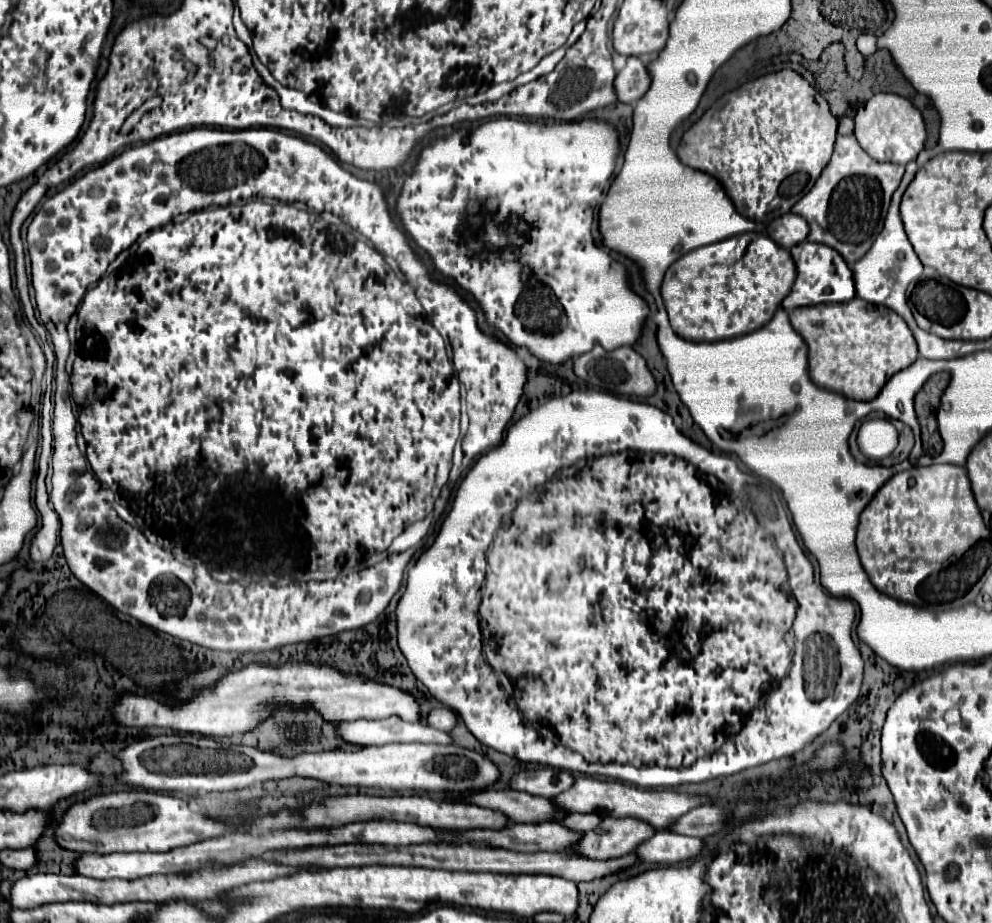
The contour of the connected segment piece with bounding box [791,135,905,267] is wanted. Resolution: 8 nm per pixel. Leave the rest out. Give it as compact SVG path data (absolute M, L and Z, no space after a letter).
M839 135L829 165L815 181L815 187L799 199L795 207L791 207L791 213L801 215L809 223L811 231L807 241L839 251L849 267L853 267L853 263L871 249L875 237L881 233L891 195L899 187L903 173L905 167L899 163L879 163L871 159L853 135Z

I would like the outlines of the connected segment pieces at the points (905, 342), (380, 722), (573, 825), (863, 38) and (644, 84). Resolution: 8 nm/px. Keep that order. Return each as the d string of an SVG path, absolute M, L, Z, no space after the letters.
M857 297L837 305L799 307L789 311L789 319L807 343L811 381L855 401L875 399L895 373L917 359L917 345L907 323L895 311L875 307Z
M399 717L389 719L355 719L339 725L339 737L347 743L361 747L385 745L385 743L443 743L451 745L451 737L443 731L435 731L431 725L407 723Z
M575 813L575 815L567 815L567 817L563 819L563 827L571 829L571 831L585 833L585 831L595 829L595 827L599 825L599 821L601 821L601 819L603 819L601 815L591 815L591 813L581 815L581 813Z
M867 33L859 35L859 39L857 39L857 49L859 49L859 51L865 55L865 57L873 55L873 53L877 51L877 43L875 43L875 37L873 37L873 35L867 35Z
M629 57L627 65L617 73L613 81L617 101L627 105L635 103L647 93L649 83L651 83L651 77L647 73L647 67L637 57Z

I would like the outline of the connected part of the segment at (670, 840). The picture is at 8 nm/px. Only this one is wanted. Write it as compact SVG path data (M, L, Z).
M657 831L651 839L643 841L635 855L639 861L645 863L659 863L659 865L675 865L683 863L695 855L699 855L703 849L701 839L691 839L685 835L667 835L667 831Z

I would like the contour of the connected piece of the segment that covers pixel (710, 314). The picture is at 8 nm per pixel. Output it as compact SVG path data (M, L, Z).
M743 233L731 239L719 241L711 247L695 249L683 259L677 259L665 273L661 285L661 297L669 313L673 331L687 341L723 341L751 333L771 321L775 309L787 297L793 287L797 269L787 249L775 245L767 235Z

